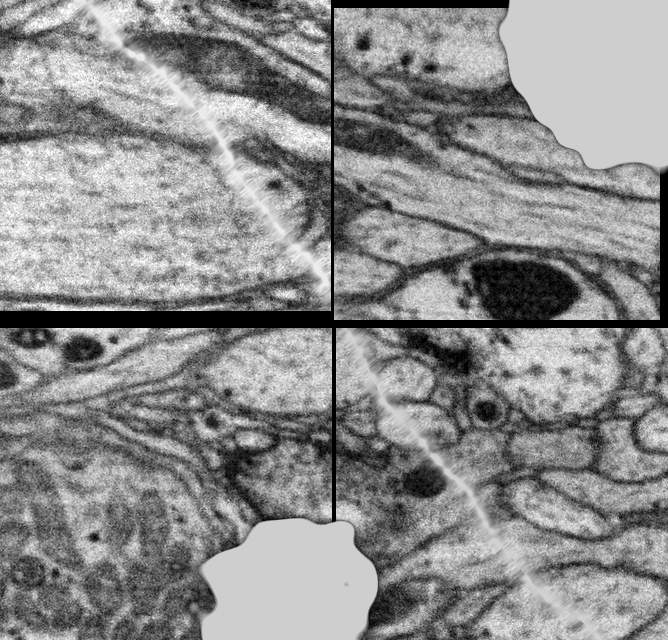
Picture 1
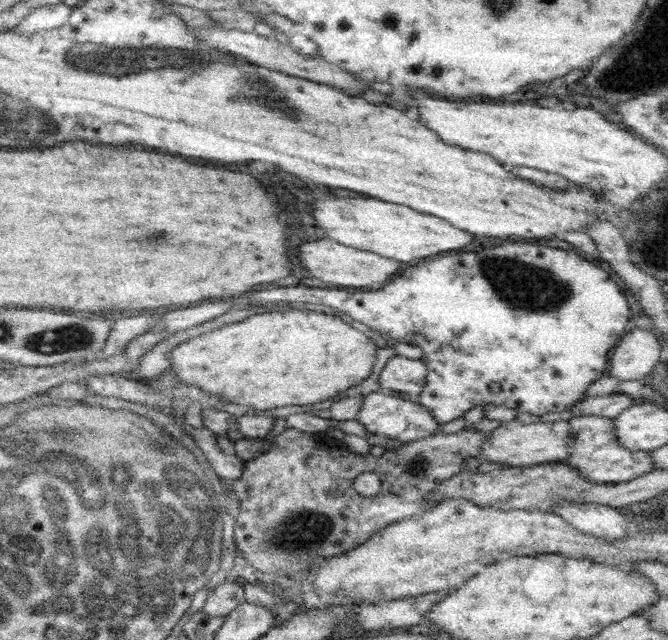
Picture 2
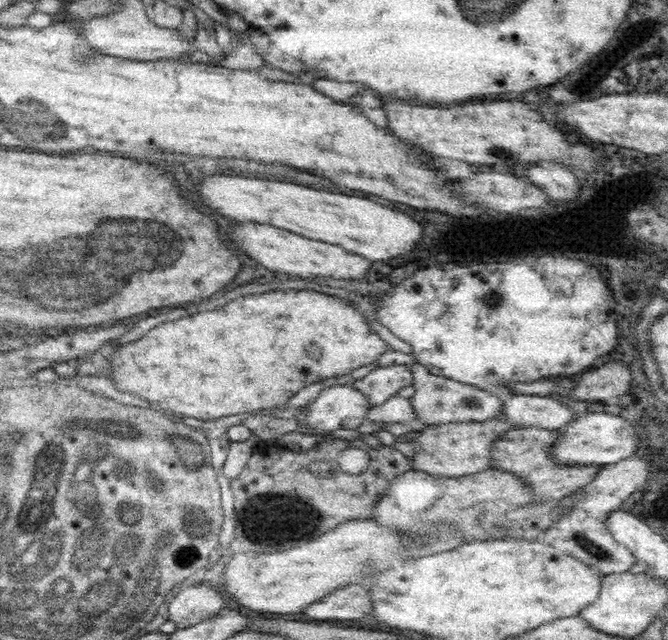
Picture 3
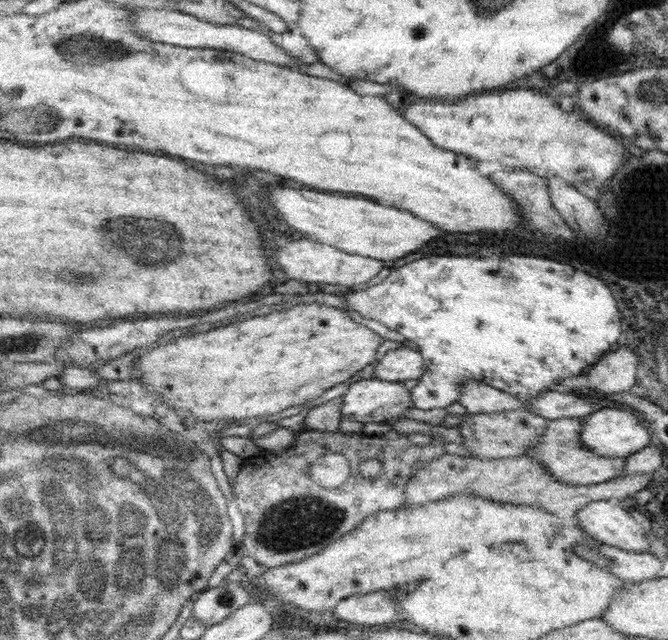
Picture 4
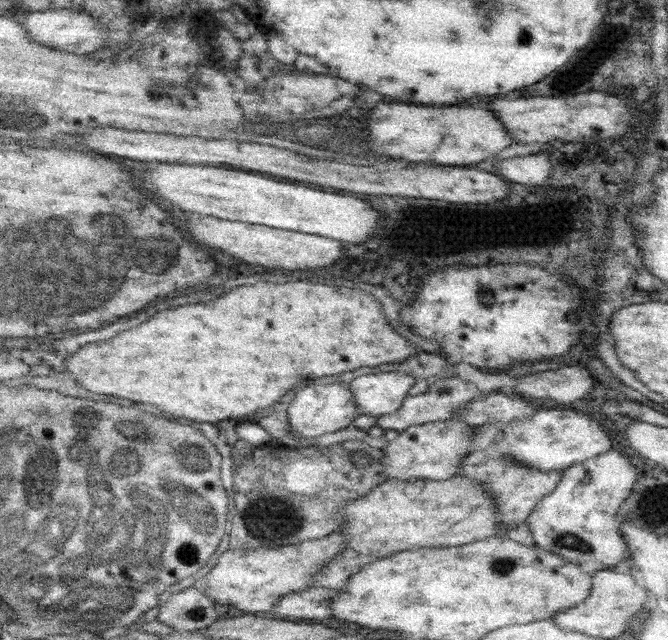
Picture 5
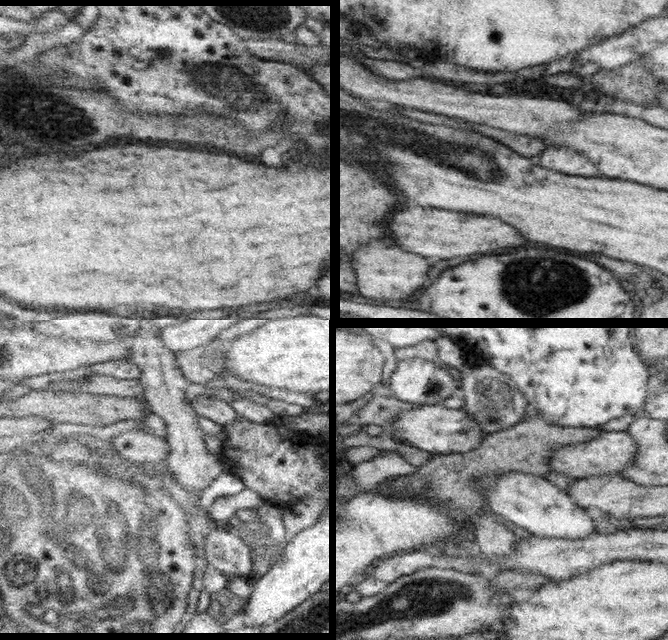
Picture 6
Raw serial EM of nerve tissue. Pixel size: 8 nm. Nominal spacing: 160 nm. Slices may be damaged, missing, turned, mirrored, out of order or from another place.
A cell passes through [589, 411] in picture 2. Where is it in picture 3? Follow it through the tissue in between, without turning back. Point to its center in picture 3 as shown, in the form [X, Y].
[527, 411]

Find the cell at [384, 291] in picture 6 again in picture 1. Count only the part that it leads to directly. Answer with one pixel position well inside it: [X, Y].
[360, 275]

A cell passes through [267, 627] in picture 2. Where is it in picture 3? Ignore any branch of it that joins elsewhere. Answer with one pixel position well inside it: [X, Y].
[205, 638]

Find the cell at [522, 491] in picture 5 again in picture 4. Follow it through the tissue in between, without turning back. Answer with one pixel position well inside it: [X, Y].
[562, 452]

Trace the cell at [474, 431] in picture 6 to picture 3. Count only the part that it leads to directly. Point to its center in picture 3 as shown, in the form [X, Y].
[341, 407]

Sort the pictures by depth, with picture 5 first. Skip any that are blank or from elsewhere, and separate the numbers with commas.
5, 3, 4, 2, 1, 6

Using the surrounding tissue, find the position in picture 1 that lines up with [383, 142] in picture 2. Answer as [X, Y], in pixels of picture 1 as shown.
[372, 146]

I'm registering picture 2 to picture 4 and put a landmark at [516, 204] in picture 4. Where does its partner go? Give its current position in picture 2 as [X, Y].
[521, 200]

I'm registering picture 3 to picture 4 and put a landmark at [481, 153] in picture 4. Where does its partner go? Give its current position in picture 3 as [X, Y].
[489, 156]

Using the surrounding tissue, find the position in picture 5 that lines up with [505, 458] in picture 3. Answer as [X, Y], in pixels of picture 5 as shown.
[506, 457]

